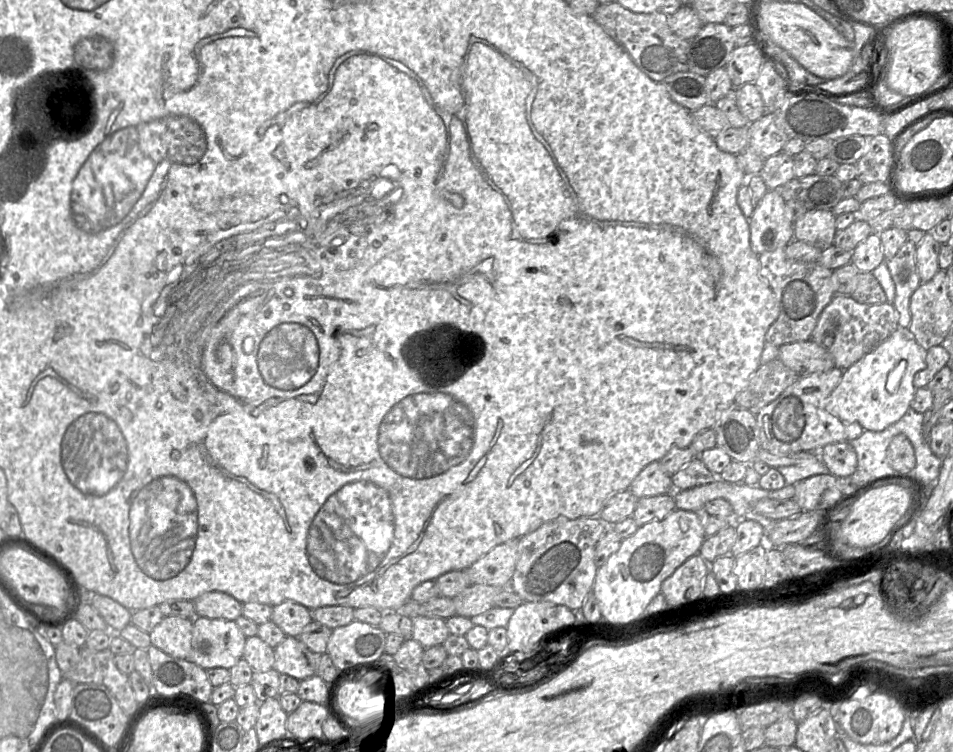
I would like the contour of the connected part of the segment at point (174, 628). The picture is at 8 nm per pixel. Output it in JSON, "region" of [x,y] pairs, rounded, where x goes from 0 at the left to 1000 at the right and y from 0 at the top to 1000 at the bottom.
{"region":[[[175,819],[156,842],[158,856],[188,876],[200,876],[203,823]]]}

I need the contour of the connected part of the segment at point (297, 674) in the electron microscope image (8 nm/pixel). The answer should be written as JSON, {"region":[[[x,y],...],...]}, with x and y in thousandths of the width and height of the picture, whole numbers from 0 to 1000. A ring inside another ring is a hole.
{"region":[[[299,847],[288,862],[288,891],[318,906],[333,896],[334,872],[325,866],[313,847]]]}

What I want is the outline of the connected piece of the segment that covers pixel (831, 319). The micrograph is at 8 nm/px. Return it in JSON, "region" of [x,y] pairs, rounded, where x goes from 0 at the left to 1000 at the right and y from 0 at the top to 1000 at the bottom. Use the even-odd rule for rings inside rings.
{"region":[[[875,394],[858,422],[850,451],[871,469],[876,488],[888,492],[942,436],[941,416],[936,404],[910,406],[898,402],[893,394]]]}

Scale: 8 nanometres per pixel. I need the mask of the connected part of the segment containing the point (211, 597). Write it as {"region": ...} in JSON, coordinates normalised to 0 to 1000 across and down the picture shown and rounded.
{"region":[[[222,786],[204,799],[206,820],[248,826],[254,818],[254,805],[240,790]]]}

